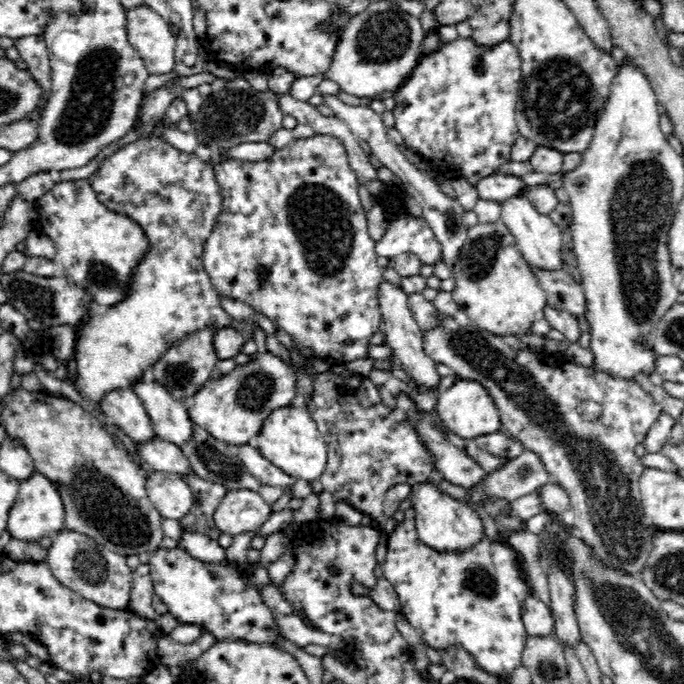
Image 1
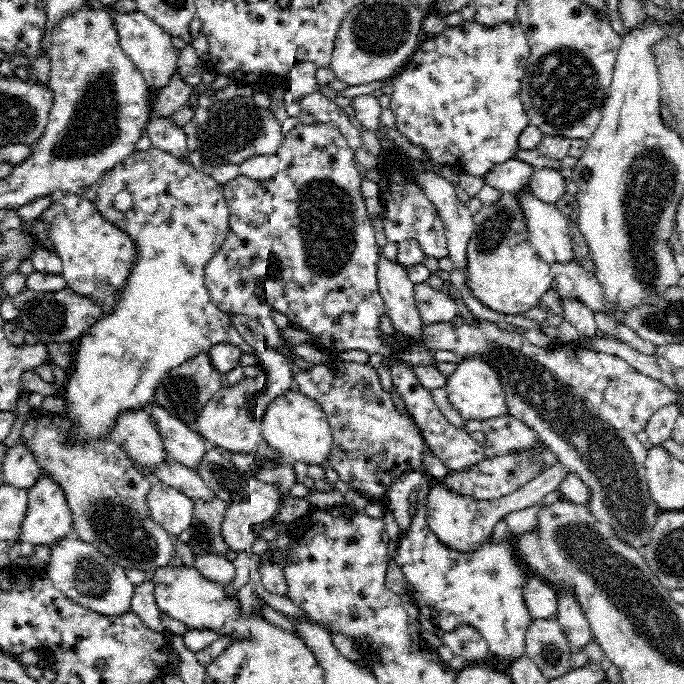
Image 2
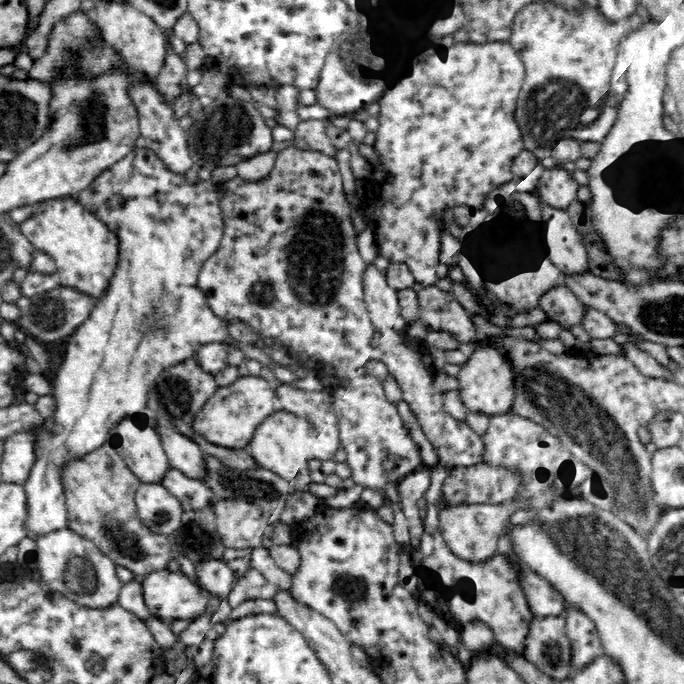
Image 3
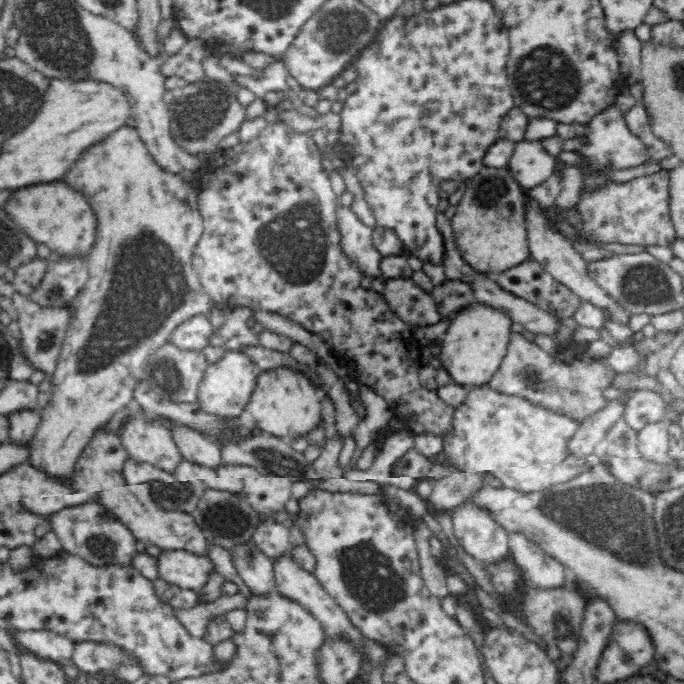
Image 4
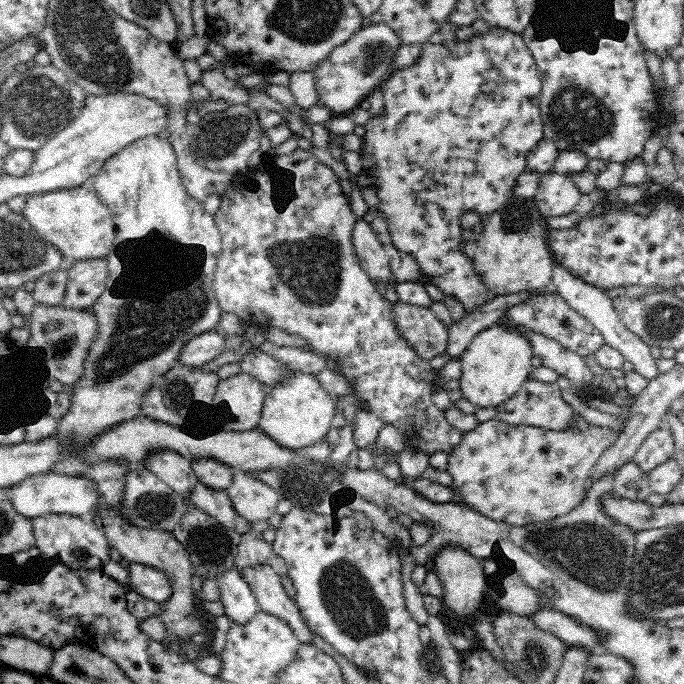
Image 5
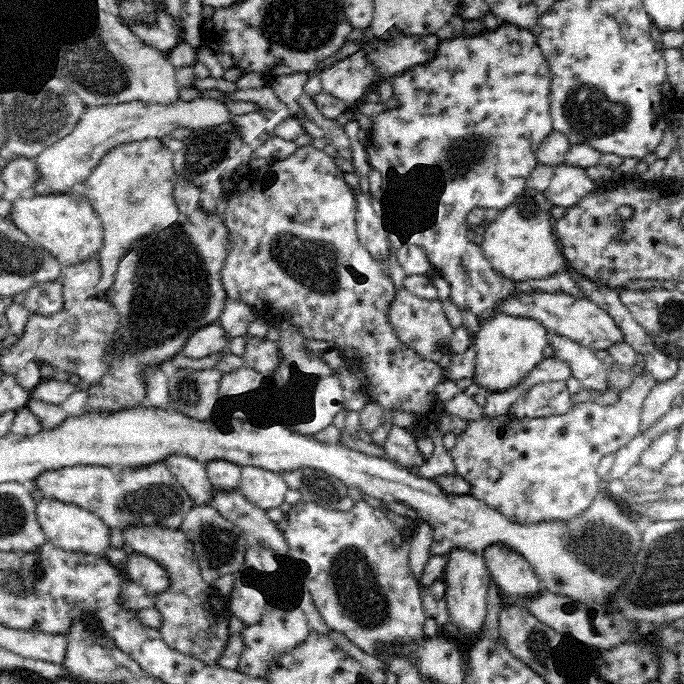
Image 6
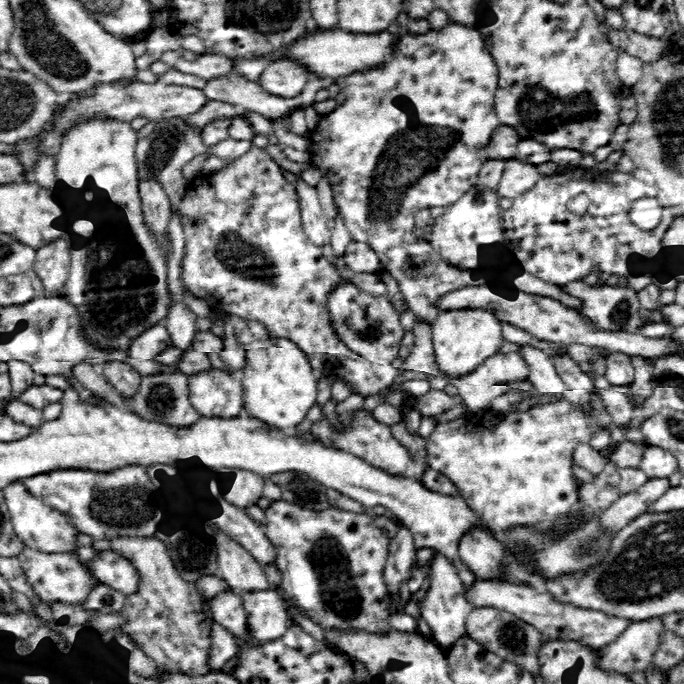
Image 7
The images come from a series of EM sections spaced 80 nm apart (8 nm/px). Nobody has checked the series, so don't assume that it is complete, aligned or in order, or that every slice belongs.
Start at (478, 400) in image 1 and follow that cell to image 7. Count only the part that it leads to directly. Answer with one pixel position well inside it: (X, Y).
(463, 338)

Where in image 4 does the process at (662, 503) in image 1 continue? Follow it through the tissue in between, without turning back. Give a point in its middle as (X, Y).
(653, 442)

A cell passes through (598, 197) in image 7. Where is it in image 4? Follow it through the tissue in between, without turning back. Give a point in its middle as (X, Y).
(636, 213)

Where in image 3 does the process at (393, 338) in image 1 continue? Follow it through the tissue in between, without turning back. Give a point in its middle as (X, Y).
(383, 303)

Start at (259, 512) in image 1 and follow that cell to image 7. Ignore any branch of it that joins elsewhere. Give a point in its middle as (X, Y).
(243, 488)

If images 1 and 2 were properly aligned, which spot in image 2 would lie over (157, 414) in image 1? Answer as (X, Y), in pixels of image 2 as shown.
(161, 427)

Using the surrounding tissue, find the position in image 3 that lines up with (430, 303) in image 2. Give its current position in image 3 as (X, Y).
(437, 304)

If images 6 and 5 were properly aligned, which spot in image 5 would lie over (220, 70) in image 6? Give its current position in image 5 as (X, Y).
(229, 63)

